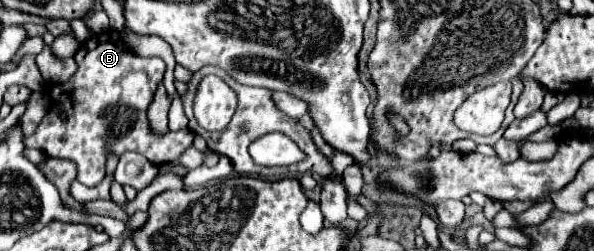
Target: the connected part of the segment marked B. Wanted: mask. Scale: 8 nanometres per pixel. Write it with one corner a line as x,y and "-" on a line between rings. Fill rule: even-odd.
104,31
82,43
76,61
78,71
68,83
54,84
46,89
52,106
36,131
24,137
25,147
44,151
48,157
74,159
80,183
98,185
106,177
106,153
122,155
124,151
136,151
154,165
162,165
176,161
192,146
195,133
188,128
169,131
166,135
158,135
150,129
146,111
162,81
156,79
154,71
166,69
160,57
140,57
130,51
118,31
-
60,112
68,115
68,121
60,119

